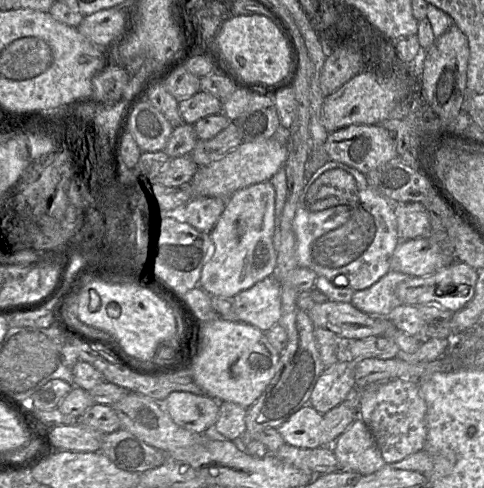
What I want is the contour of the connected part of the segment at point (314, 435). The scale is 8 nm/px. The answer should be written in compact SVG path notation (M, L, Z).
M309 404L293 413L277 427L285 443L300 448L321 447L323 415Z

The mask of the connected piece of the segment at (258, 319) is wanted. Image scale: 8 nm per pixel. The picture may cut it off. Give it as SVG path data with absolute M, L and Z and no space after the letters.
M274 276L266 277L232 297L238 321L267 332L281 317L280 284Z

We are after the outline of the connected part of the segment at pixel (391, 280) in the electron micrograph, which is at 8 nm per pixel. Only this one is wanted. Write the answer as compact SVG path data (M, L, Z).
M389 270L370 287L354 291L351 304L370 316L387 317L394 307L402 304L396 298L394 290L407 278L409 276L401 272Z

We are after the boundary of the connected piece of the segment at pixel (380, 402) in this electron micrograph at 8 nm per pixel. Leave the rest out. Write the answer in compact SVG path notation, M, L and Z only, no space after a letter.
M389 379L378 383L372 389L357 396L359 402L359 418L372 433L381 455L386 463L395 463L407 456L424 449L426 442L426 403L419 390L418 381L405 379Z

